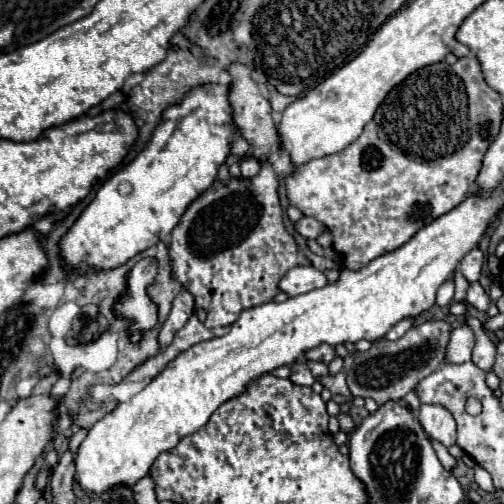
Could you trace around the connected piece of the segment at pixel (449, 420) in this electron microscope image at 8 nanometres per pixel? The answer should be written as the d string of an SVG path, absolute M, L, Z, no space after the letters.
M422 404L418 410L418 420L432 440L438 440L446 448L450 448L456 442L456 422L446 408Z

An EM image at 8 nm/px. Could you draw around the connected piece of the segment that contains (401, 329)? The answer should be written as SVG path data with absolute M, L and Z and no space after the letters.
M416 316L400 320L398 324L394 324L394 326L392 326L392 330L386 334L386 338L388 338L388 340L398 340L398 338L400 338L400 336L402 336L402 334L404 334L404 332L414 324L414 322L416 322Z

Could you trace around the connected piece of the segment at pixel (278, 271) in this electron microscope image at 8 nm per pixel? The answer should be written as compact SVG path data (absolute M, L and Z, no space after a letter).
M262 166L260 174L254 176L252 180L232 178L228 186L216 180L198 200L194 200L188 206L178 226L172 230L170 258L172 258L176 280L194 294L196 308L204 308L208 312L208 318L204 324L210 330L234 324L240 312L246 308L272 302L272 298L280 292L278 280L292 266L310 264L298 252L294 238L284 228L282 208L278 200L278 180L272 166Z

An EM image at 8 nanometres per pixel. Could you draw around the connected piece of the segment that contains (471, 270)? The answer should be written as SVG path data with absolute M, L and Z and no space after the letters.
M474 248L472 252L468 252L468 256L464 256L464 260L460 262L460 272L466 276L468 282L476 282L480 278L480 270L484 264L484 254L480 248Z

